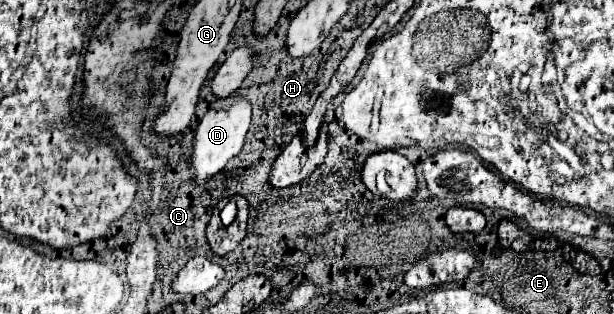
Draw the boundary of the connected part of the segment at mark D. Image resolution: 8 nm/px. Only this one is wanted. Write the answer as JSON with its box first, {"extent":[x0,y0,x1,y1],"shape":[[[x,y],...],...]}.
{"extent":[191,98,251,186],"shape":[[[237,98],[237,102],[229,108],[229,110],[209,110],[197,124],[195,130],[195,142],[193,142],[193,150],[191,150],[191,170],[193,170],[193,182],[197,186],[205,186],[215,174],[219,174],[225,164],[237,156],[243,148],[243,140],[245,134],[249,130],[249,122],[251,122],[251,104],[247,104],[247,100]]]}

